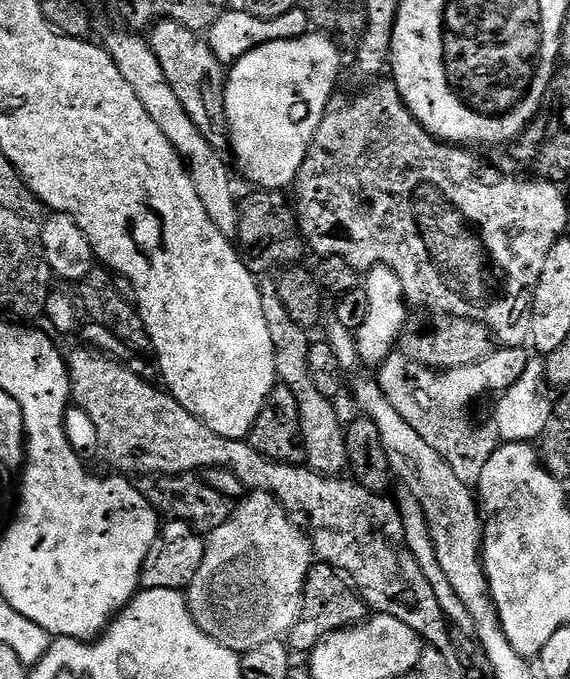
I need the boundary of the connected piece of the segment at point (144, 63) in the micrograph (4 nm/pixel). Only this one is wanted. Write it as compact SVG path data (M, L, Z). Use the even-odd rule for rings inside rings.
M123 31L110 33L108 41L106 41L110 58L114 58L114 66L118 66L118 74L122 74L122 78L126 78L126 82L130 82L134 94L138 94L138 102L142 102L142 106L146 106L146 114L150 114L150 118L154 118L158 130L162 130L162 134L166 134L166 142L170 142L170 146L174 146L174 150L183 160L184 167L188 169L188 174L194 182L194 191L198 193L198 199L202 201L202 207L205 208L206 214L210 214L210 222L214 222L214 226L218 226L218 230L222 230L224 236L235 237L240 221L240 206L236 188L232 185L232 172L228 169L227 162L223 160L225 157L216 152L214 146L210 146L210 142L206 142L206 138L202 138L198 126L194 126L194 122L190 122L190 114L186 114L186 106L182 106L182 102L178 102L178 94L174 94L174 90L170 90L170 82L166 82L166 74L162 74L162 66L154 54L151 43L145 37L143 40L140 37L143 35L137 34L135 31Z

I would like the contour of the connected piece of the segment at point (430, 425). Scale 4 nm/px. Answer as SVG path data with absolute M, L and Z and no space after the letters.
M396 350L378 370L378 383L390 406L394 406L394 410L398 410L398 414L402 414L402 418L410 422L418 434L422 434L429 446L434 446L434 450L442 454L450 470L454 470L460 481L469 486L479 485L486 462L490 462L502 443L495 423L488 422L481 428L475 428L467 412L472 392L478 391L487 380L499 378L504 364L498 356L493 354L487 360L465 368L437 370L422 366Z

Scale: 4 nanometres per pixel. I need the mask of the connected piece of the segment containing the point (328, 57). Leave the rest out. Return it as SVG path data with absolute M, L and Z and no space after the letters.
M299 36L296 40L279 40L250 50L235 64L226 76L224 97L226 118L230 129L230 148L236 151L236 160L244 164L244 172L260 190L288 190L296 183L296 175L308 153L310 142L322 122L329 104L334 99L332 91L340 76L341 49L329 36Z

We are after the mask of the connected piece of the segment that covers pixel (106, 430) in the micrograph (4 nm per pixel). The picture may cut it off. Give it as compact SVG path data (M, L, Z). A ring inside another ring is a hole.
M80 346L72 357L67 357L66 363L68 377L72 379L72 400L80 403L81 410L92 419L97 438L104 443L121 473L141 472L139 475L144 478L167 478L196 474L206 468L234 470L234 474L242 478L245 489L268 492L276 497L294 523L308 533L315 555L347 577L373 613L398 618L398 622L406 622L410 630L419 634L425 645L442 653L449 651L450 621L442 606L438 606L438 598L434 598L434 590L430 582L426 582L422 566L418 566L406 546L395 499L366 490L351 478L320 476L307 466L268 460L258 454L247 439L222 438L167 391L156 389L150 381L131 372L127 363L93 352L87 346ZM98 370L102 380L106 380L110 372L116 382L116 394L128 396L112 396L98 380Z

